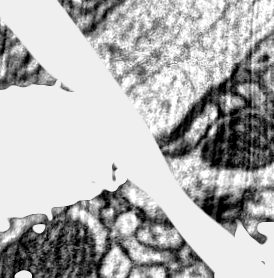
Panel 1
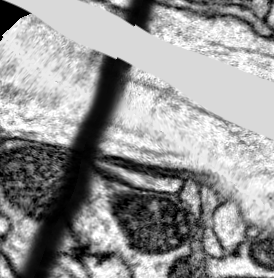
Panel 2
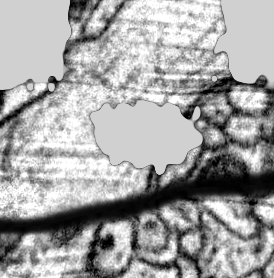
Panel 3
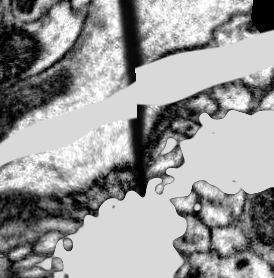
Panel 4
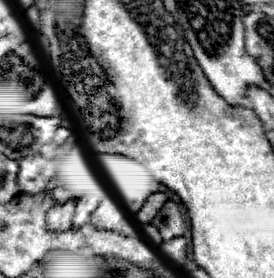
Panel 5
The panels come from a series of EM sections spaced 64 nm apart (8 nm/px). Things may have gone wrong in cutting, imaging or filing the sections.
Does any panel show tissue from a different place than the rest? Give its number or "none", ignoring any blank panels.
none

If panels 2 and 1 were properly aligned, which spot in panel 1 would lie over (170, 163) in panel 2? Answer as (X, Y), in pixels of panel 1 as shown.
(193, 98)

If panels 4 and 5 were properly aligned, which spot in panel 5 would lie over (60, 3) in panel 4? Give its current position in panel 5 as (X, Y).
(251, 63)

